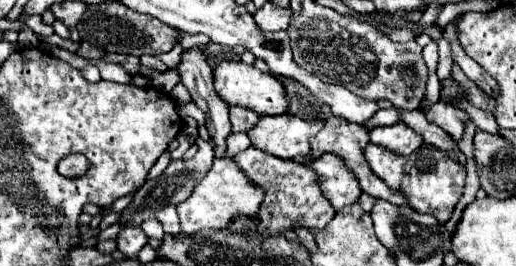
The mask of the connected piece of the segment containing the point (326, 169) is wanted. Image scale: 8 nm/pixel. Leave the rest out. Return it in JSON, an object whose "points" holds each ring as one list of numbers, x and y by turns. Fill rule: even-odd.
{"points":[[324,153,324,155,304,163,304,167,312,169,318,175,320,189,322,189,324,197,332,203,334,209,356,203,362,189,356,183,356,177,344,167,340,157,336,157,332,153]]}

